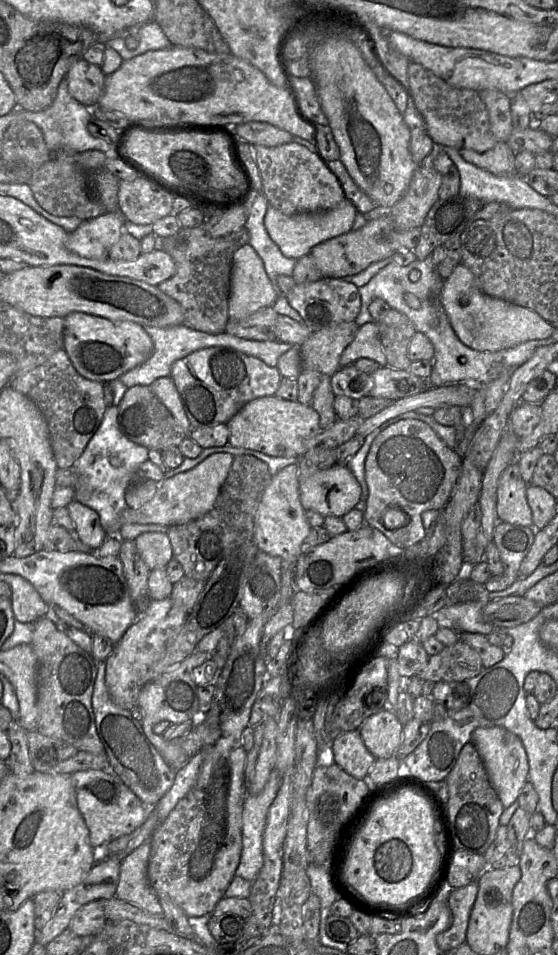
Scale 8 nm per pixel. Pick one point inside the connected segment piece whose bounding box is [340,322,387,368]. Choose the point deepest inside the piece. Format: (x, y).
(366, 344)

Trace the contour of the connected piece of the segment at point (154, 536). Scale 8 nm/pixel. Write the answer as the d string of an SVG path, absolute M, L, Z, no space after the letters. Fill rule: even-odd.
M145 532L135 539L135 544L140 557L151 571L166 567L173 559L168 533Z

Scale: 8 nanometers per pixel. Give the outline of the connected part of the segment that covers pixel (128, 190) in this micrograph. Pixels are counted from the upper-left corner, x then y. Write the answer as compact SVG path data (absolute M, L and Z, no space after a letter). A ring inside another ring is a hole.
M141 177L119 182L119 211L128 222L137 225L153 224L171 215L174 199L175 196Z

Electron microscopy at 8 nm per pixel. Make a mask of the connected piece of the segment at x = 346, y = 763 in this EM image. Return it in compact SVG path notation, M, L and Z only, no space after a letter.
M359 730L338 736L330 745L330 760L356 779L364 779L376 758L365 746Z

